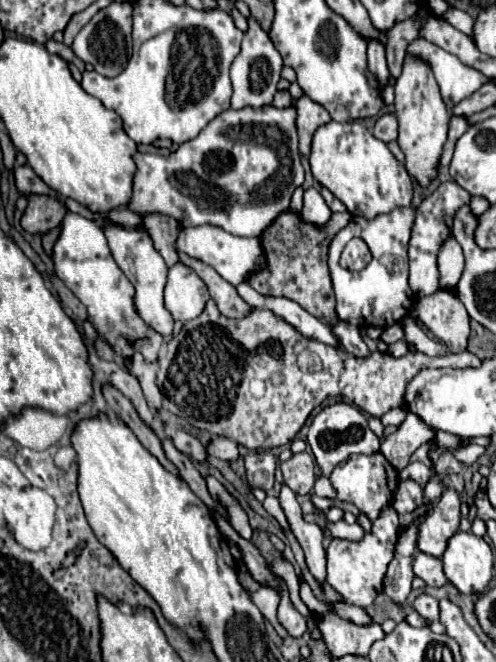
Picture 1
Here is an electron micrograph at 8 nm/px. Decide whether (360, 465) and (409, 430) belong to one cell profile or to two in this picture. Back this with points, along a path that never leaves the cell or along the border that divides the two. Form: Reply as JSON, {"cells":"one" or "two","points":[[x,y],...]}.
{"cells":"two","points":[[380,451],[381,454],[383,454],[383,456],[385,456],[385,458],[387,458],[387,460],[398,471]]}

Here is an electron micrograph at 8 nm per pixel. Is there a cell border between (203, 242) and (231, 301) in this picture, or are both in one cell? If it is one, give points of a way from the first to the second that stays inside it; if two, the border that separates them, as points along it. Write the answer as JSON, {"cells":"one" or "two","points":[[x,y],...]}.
{"cells":"two","points":[[178,251],[185,252],[191,258],[196,258],[212,266],[221,278],[224,278],[229,284],[236,287]]}

